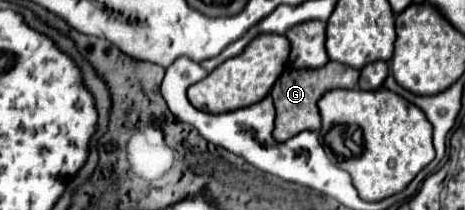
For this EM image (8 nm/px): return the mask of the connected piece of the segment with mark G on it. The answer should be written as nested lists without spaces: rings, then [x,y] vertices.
[[[326,63],[320,69],[298,69],[298,71],[286,71],[280,75],[280,79],[272,87],[272,99],[276,105],[276,127],[274,127],[274,139],[276,141],[288,141],[290,137],[298,135],[300,131],[318,131],[320,125],[320,113],[316,111],[318,99],[330,91],[330,89],[354,89],[358,85],[360,71],[342,63]]]

